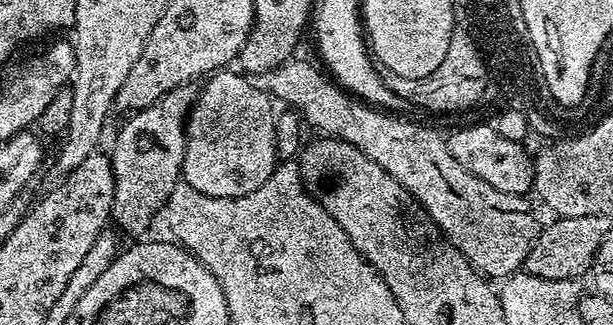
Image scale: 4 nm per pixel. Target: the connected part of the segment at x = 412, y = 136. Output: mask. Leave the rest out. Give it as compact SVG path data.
M297 59L286 60L267 76L268 91L278 101L281 99L282 105L299 111L308 127L310 124L323 131L320 133L346 140L383 166L416 203L418 200L422 204L424 215L436 225L440 235L456 246L482 276L501 282L522 271L539 235L537 220L529 213L525 196L495 190L495 186L483 182L483 178L475 178L471 170L455 162L449 152L448 139L435 129L362 102L330 79L320 67L317 69Z

